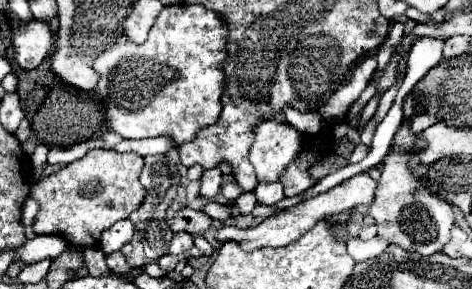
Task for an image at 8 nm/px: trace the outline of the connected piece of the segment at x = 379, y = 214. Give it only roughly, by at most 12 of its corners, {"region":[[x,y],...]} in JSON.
{"region":[[404,116],[380,162],[378,236],[422,256],[450,240],[454,212],[410,170],[426,148]]}

